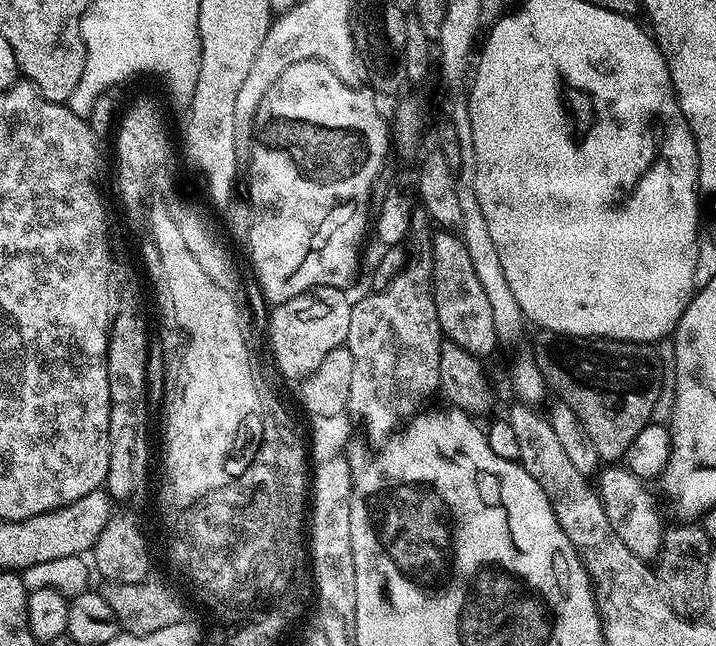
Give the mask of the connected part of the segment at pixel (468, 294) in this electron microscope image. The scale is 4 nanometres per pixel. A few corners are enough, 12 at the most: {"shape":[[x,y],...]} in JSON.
{"shape":[[457,233],[433,235],[443,339],[487,358],[493,310]]}

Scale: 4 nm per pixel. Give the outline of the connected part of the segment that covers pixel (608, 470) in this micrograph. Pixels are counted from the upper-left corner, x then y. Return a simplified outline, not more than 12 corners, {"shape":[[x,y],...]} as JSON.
{"shape":[[601,467],[600,501],[630,554],[655,561],[666,524],[649,485]]}

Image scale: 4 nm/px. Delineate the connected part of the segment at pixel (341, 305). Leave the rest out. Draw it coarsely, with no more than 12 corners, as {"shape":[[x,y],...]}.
{"shape":[[311,288],[267,317],[276,368],[304,382],[345,347],[353,305]]}

